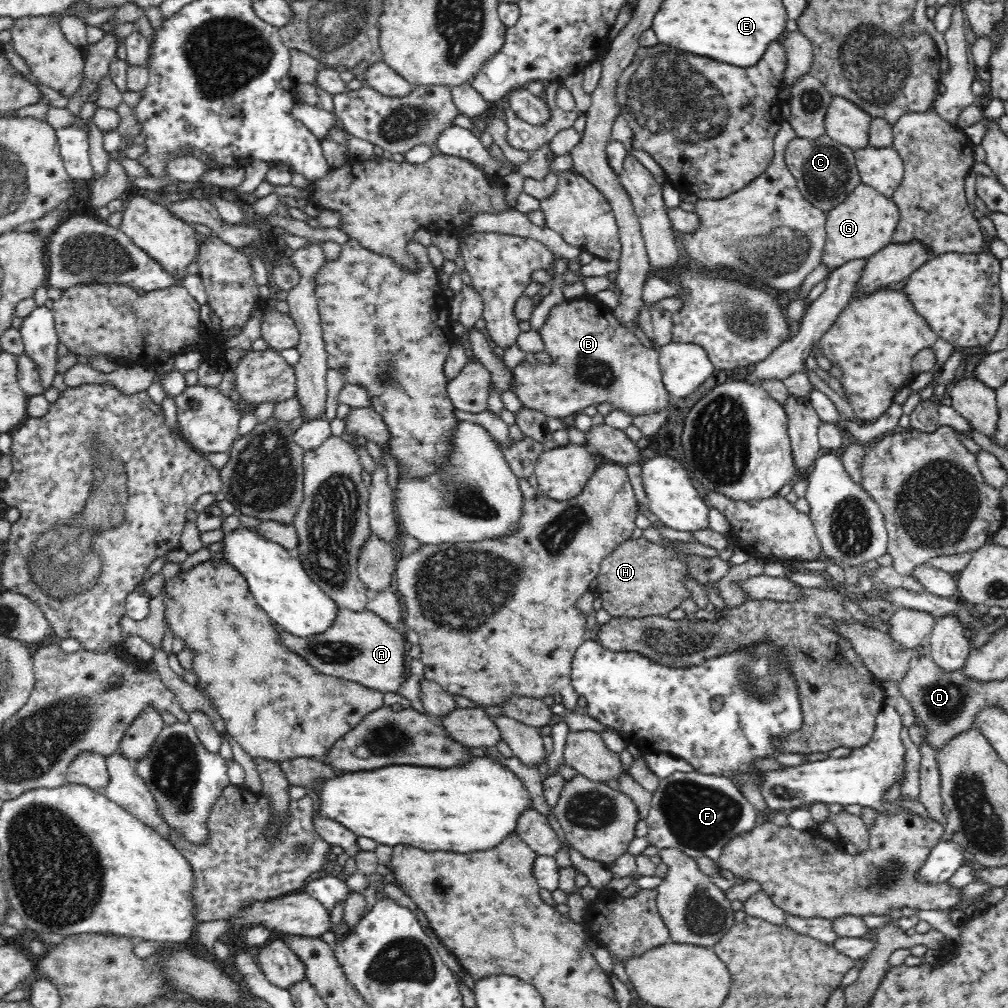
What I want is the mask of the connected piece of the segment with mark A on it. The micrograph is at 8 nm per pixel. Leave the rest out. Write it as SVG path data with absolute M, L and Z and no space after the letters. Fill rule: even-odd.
M340 608L336 612L334 624L322 632L307 639L300 639L286 632L276 623L283 644L296 655L304 658L309 666L330 677L349 679L364 687L376 689L382 693L398 693L408 679L406 674L405 635L398 632L396 626L388 624L382 617L368 609L358 612Z

